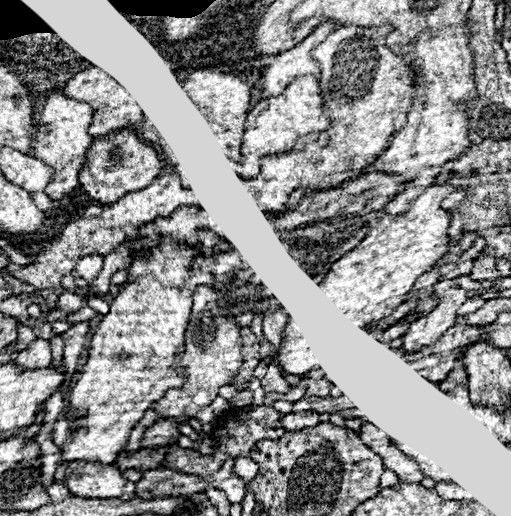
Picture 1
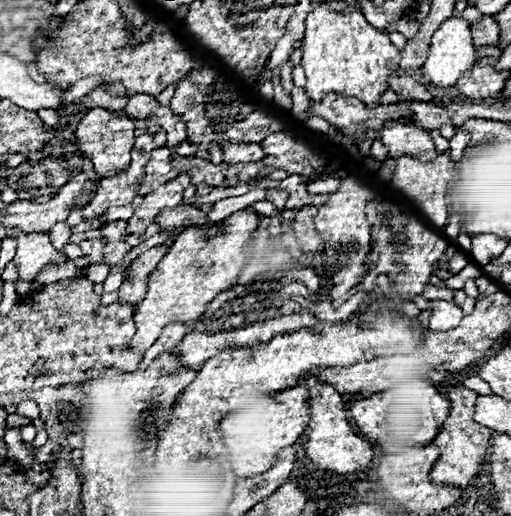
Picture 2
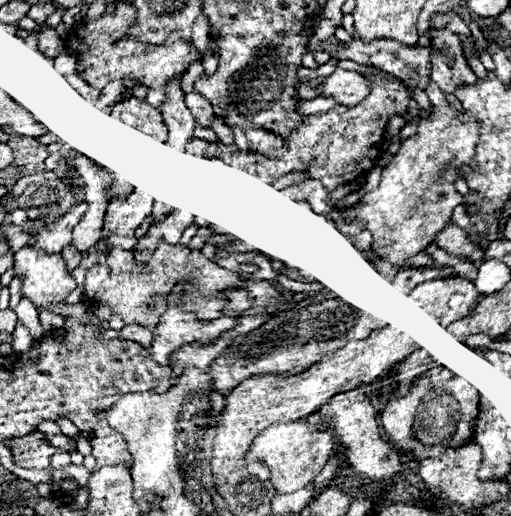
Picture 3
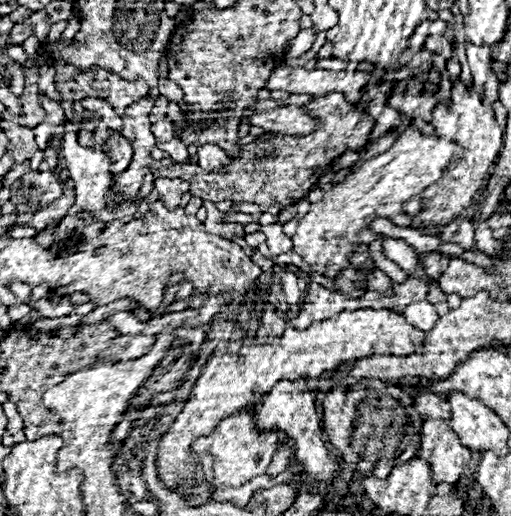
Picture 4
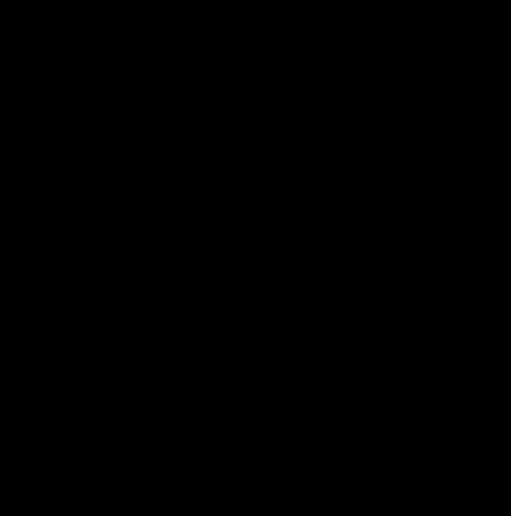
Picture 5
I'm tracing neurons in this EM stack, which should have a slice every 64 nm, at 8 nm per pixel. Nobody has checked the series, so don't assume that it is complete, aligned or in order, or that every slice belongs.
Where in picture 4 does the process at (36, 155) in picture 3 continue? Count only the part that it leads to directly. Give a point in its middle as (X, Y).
(22, 142)

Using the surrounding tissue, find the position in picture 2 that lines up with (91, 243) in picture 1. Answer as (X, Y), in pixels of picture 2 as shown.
(440, 346)

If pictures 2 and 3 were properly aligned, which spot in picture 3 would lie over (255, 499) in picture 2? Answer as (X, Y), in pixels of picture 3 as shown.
(299, 512)

